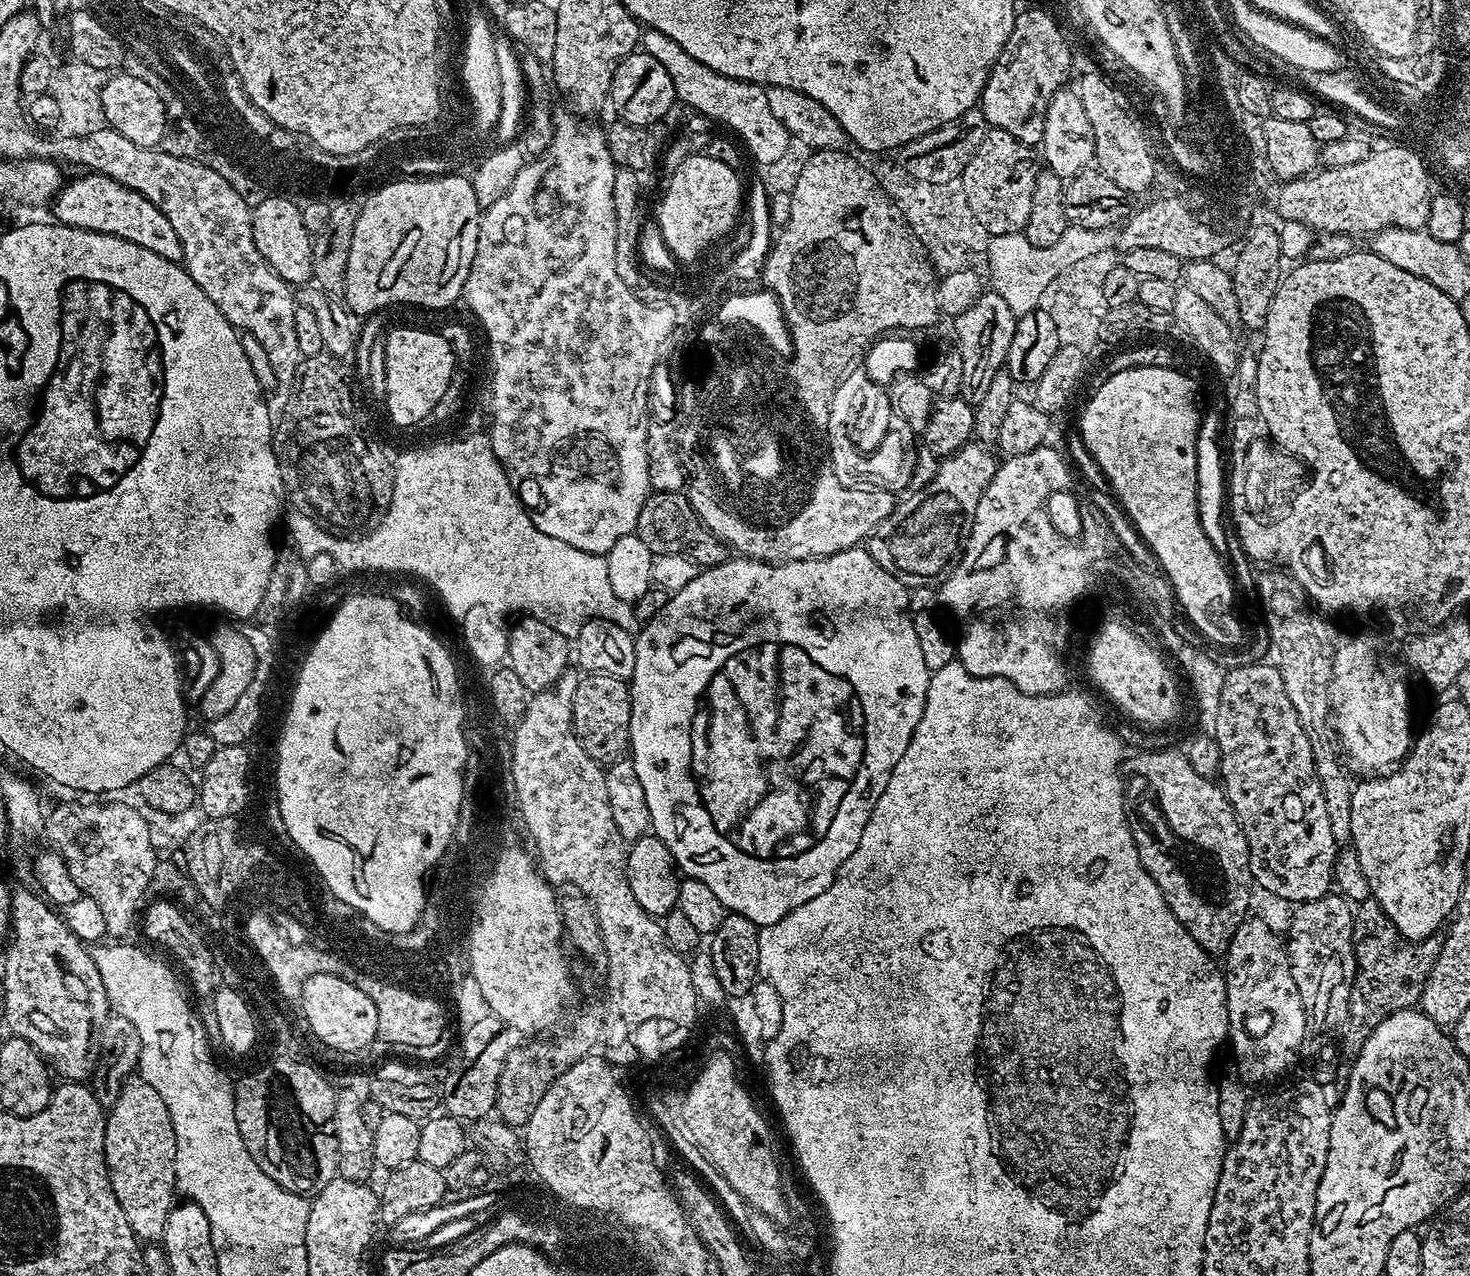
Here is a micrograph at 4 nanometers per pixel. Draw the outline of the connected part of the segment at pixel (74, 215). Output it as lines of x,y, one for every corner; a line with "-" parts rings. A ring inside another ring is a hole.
80,174
77,180
70,179
55,195
55,219
72,228
81,228
87,232
101,232
107,236
117,236
131,244
142,246
154,254
167,260
183,261
182,242
178,242
178,234
174,234
174,226
170,226
166,214
158,210
142,194
114,182
99,174

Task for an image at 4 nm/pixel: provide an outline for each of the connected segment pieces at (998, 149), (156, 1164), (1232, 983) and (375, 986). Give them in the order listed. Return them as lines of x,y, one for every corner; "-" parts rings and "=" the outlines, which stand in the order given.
989,128
986,138
982,138
982,146
974,150
974,158
970,158
964,175
960,177
970,210
974,218
982,222
989,237
1023,232
1030,218
1030,205
1034,198
1034,182
1038,171
1032,152
1033,149
1018,142
1014,134
=
139,1074
129,1075
119,1085
119,1090
118,1098
110,1106
104,1122
104,1157
110,1186
114,1190
114,1198
118,1198
118,1206
122,1206
122,1214
126,1214
126,1222
130,1222
130,1230
136,1235
137,1241
160,1242
164,1239
166,1218
170,1218
178,1196
174,1122
170,1122
166,1102
162,1102
158,1090
154,1090
154,1086
150,1086
150,1082
146,1082
=
1246,918
1236,928
1233,940
1229,944
1228,951
1222,956
1222,971
1224,973
1224,985
1226,986
1226,998
1228,999
1228,1040
1232,1044
1232,1056
1234,1059
1234,1066
1238,1070
1240,1079
1249,1086
1255,1084
1264,1084
1267,1080
1272,1080
1275,1076
1280,1076
1292,1063
1296,1060
1296,1055
1300,1052
1300,1047
1304,1044
1304,1036
1308,1032
1306,1026
1306,1010
1302,1006
1302,998
1298,986
1294,982
1294,974
1292,973
1292,964
1288,960
1288,949
1278,937
1272,933
1272,928
1264,920
1252,920
1253,918
=
344,968
344,978
350,986
358,986
358,990
374,1002
374,1010
378,1010
376,1034
381,1041
384,1039
386,1043
397,1044
400,1048
432,1048
443,1038
446,1012
435,995
423,996
400,984
387,984
386,979
379,976
360,976
360,972
348,972
348,968

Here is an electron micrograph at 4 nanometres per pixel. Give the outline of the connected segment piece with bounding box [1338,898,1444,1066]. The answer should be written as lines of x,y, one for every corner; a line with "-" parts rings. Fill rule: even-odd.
1361,900
1355,905
1352,913
1352,949
1356,955
1356,977
1352,993
1348,999
1348,1020
1344,1023
1342,1031
1339,1033
1338,1056
1341,1061
1345,1060
1345,1065
1351,1066
1358,1058
1366,1038
1376,1027
1390,1014
1398,1014
1407,1008
1415,1009
1420,1003
1420,995
1430,978
1430,970
1434,970
1434,962
1438,962
1438,954
1442,954
1444,936
1437,934
1428,936
1424,940
1408,940
1390,922
1388,915
1380,909
1377,900

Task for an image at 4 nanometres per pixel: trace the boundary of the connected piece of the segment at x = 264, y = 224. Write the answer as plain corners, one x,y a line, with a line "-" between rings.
265,195
262,203
252,208
252,229
254,230
254,246
258,246
258,254
266,258
266,262
280,275
282,280
293,286
307,285
312,280
312,241
311,232
306,230
302,222
302,214
292,198
287,195
272,196

